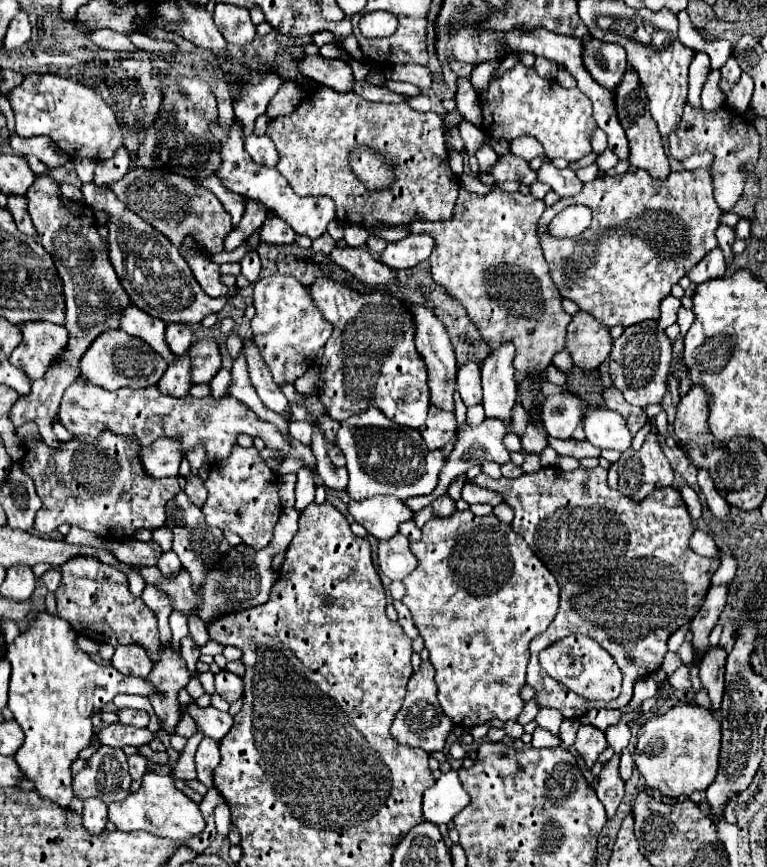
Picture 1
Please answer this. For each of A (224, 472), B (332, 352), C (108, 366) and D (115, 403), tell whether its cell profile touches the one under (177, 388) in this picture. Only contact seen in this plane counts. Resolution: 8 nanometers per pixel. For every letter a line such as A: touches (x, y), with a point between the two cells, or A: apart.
A: apart
B: apart
C: touches (162, 374)
D: touches (170, 394)

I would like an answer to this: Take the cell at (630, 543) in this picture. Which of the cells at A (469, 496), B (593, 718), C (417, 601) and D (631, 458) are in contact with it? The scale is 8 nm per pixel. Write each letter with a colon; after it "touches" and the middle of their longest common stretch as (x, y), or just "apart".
A: touches (487, 488)
B: touches (603, 708)
C: touches (558, 595)
D: touches (645, 497)

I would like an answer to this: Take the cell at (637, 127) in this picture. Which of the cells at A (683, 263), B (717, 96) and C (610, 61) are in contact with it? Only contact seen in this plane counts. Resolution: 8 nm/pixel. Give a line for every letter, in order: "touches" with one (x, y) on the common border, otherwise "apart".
A: touches (652, 176)
B: apart
C: touches (621, 79)

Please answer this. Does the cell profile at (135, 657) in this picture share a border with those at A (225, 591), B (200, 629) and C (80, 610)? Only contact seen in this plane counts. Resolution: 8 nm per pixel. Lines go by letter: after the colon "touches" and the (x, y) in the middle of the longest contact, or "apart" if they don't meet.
A: apart
B: apart
C: touches (132, 643)

